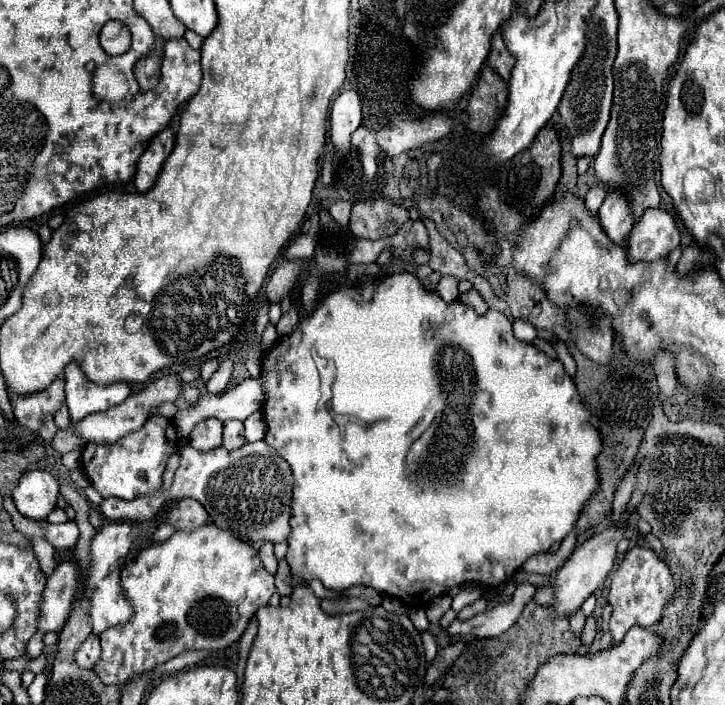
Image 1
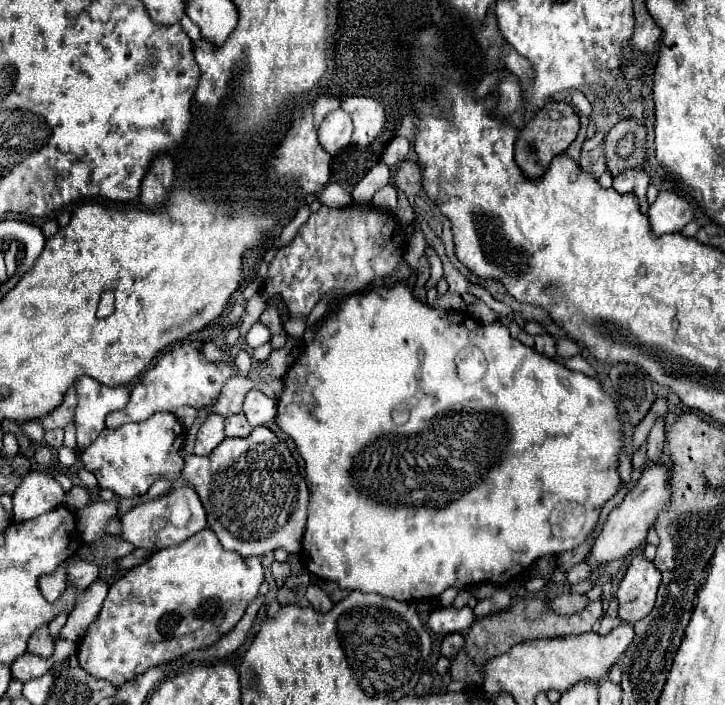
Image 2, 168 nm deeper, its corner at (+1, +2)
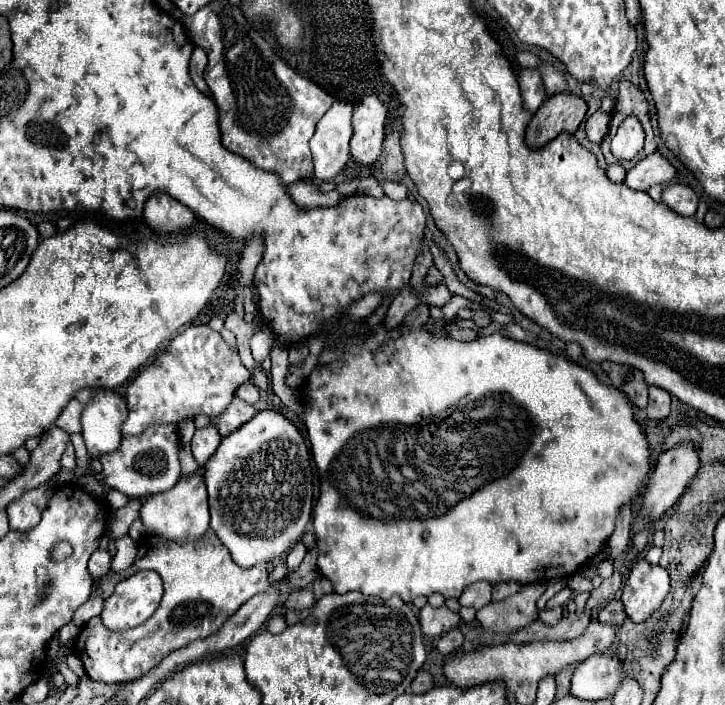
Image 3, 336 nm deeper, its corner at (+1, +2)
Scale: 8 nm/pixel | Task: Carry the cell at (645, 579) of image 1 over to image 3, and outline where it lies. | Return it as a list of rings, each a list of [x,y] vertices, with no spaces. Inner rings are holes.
[[[640,560],[630,570],[630,576],[622,588],[622,604],[632,622],[644,622],[652,612],[660,608],[670,588],[668,572],[660,566],[652,566]]]

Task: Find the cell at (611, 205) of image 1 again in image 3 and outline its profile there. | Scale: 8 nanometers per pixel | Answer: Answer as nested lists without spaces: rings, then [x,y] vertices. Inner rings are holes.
[[[654,152],[646,158],[642,158],[628,174],[626,174],[626,184],[634,190],[648,190],[654,184],[670,184],[670,180],[674,178],[676,170],[674,166],[668,162],[668,158],[664,158],[660,152]]]

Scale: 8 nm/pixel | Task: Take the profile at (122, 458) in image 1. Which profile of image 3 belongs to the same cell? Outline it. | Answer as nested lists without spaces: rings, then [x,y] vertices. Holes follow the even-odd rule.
[[[176,424],[168,426],[148,426],[140,436],[124,436],[116,452],[100,456],[104,466],[102,482],[108,488],[116,488],[128,498],[146,498],[156,492],[172,488],[180,480],[180,462],[178,462],[180,438]]]

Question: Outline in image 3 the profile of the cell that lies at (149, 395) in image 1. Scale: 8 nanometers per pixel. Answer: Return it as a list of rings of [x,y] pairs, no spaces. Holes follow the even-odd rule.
[[[206,324],[188,326],[184,332],[176,334],[160,356],[162,358],[156,358],[154,364],[144,366],[126,386],[128,418],[122,426],[124,436],[142,434],[152,422],[174,424],[198,414],[216,418],[228,408],[238,386],[252,378],[240,362],[236,346],[228,346],[220,332],[210,330]]]

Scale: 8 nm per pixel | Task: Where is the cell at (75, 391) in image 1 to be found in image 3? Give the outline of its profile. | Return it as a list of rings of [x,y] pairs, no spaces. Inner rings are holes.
[[[96,390],[96,398],[82,412],[82,436],[92,458],[114,452],[122,442],[126,402],[116,392]]]

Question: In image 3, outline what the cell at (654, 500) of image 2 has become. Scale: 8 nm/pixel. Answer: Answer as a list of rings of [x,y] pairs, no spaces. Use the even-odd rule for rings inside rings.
[[[680,442],[678,446],[670,448],[668,452],[664,452],[658,458],[658,464],[656,464],[656,468],[648,480],[644,494],[642,494],[642,510],[646,510],[648,524],[660,520],[664,516],[664,512],[668,512],[676,504],[676,500],[684,494],[686,486],[696,476],[698,468],[700,468],[700,458],[698,458],[698,450],[692,442]]]

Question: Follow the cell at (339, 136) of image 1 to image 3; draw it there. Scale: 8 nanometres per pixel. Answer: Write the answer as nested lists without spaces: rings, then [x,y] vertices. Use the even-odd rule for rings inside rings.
[[[340,100],[328,108],[316,126],[310,140],[314,158],[314,176],[318,180],[334,178],[350,158],[350,136],[352,136],[352,106]]]

